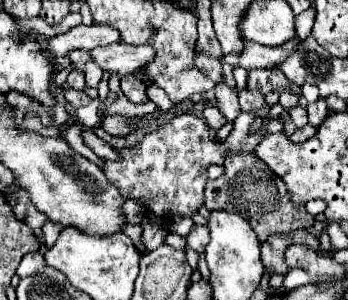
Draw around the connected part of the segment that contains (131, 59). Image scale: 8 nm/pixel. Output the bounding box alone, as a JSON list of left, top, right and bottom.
[90,44,156,76]

